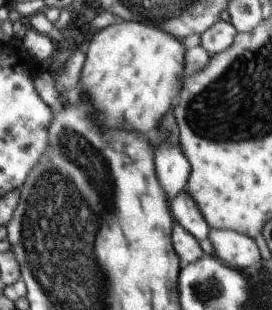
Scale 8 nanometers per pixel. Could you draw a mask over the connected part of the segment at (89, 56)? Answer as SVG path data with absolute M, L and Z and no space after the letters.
M116 20L101 28L84 48L85 61L76 91L100 107L100 127L132 127L148 133L159 127L172 99L182 90L184 47L172 34L152 24Z

